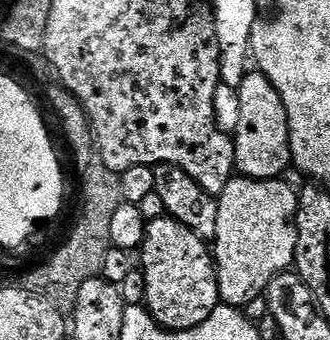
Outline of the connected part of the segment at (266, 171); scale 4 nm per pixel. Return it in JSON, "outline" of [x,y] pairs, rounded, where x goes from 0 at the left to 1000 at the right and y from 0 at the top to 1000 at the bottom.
{"outline":[[[800,226],[742,229],[730,256],[718,259],[724,279],[727,353],[712,388],[718,424],[715,500],[739,521],[773,529],[848,524],[882,485],[876,438],[876,335],[858,309],[852,279]]]}

